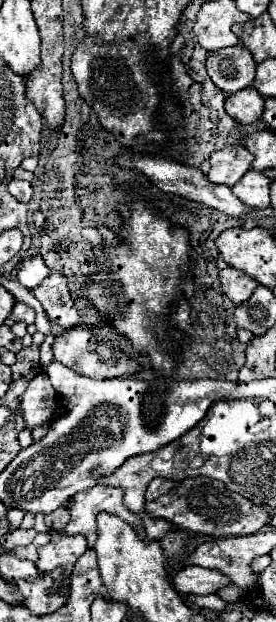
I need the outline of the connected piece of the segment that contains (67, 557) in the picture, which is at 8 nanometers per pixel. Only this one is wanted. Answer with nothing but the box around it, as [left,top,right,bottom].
[33,514,87,582]

